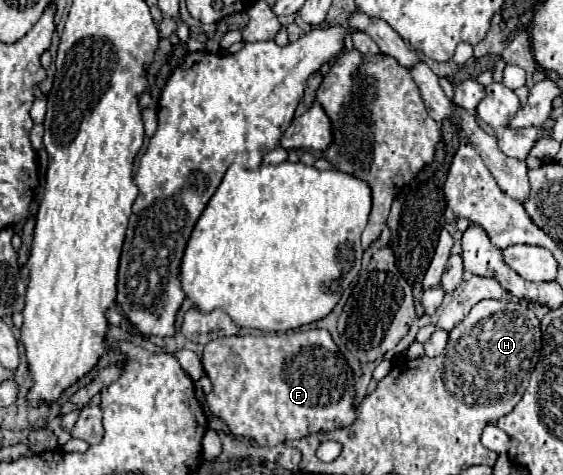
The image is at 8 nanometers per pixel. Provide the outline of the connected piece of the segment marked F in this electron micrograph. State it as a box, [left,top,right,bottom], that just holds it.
[202,329,356,445]

